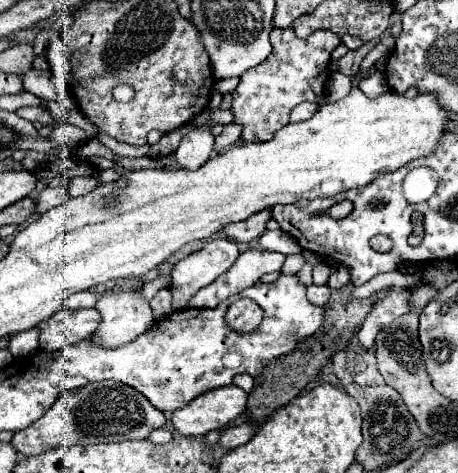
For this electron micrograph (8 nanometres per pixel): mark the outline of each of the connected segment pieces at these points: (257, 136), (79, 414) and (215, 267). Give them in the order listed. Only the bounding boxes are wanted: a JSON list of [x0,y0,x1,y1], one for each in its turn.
[[232,29,340,143],[10,381,166,455],[172,237,239,307]]

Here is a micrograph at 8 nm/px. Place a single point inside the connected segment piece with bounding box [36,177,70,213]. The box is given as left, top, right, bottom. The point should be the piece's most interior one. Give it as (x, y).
(51, 196)

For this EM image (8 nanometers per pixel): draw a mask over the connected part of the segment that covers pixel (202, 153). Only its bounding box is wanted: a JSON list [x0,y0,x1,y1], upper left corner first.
[174,131,214,171]

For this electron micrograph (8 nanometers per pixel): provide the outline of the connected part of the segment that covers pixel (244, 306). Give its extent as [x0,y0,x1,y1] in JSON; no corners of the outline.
[224,299,264,333]

